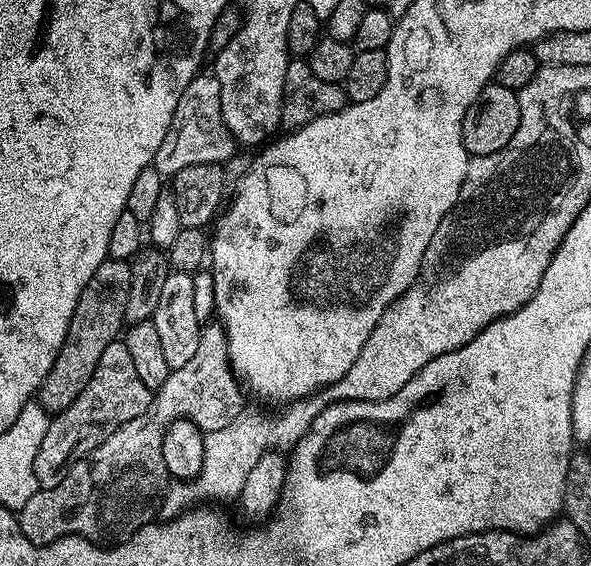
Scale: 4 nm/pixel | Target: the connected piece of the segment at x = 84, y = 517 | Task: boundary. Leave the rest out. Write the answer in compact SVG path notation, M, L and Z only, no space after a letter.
M210 321L203 326L200 346L196 354L180 369L171 371L162 388L153 392L148 409L140 413L128 425L120 425L108 441L104 441L92 453L88 453L56 485L56 489L40 489L29 498L22 510L17 512L18 524L22 526L24 537L39 545L63 539L65 535L79 535L91 541L121 541L134 535L142 527L155 522L163 500L167 498L166 486L172 483L168 469L164 465L164 433L178 419L190 419L204 433L224 429L232 420L243 414L242 395L238 392L236 379L226 379L226 370L231 367L226 353L225 332L222 324Z

